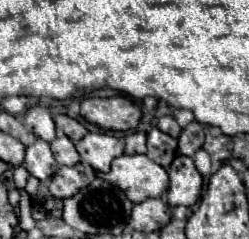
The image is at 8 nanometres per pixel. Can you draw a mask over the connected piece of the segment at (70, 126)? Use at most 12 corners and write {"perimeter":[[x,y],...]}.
{"perimeter":[[54,115],[56,127],[78,143],[88,133],[80,121]]}

